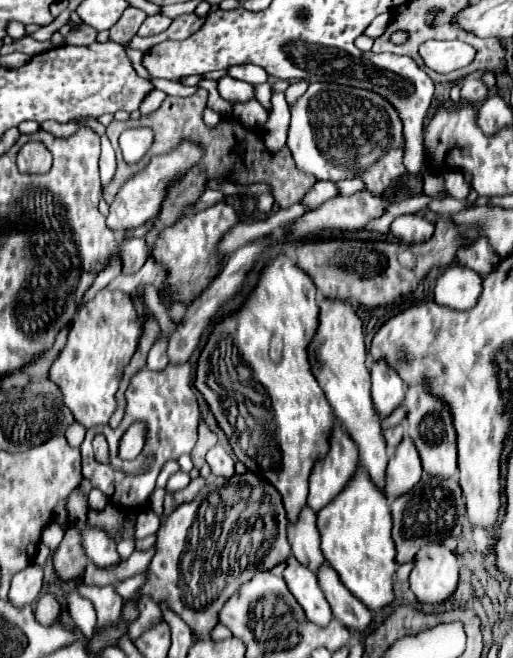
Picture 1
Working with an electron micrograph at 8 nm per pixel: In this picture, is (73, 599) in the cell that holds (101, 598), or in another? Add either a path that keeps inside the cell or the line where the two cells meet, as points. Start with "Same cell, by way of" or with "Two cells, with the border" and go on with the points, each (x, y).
Two cells, with the border (76, 590), (80, 596), (87, 598), (89, 601), (92, 601), (92, 604), (96, 609), (97, 622), (93, 629), (93, 636)

